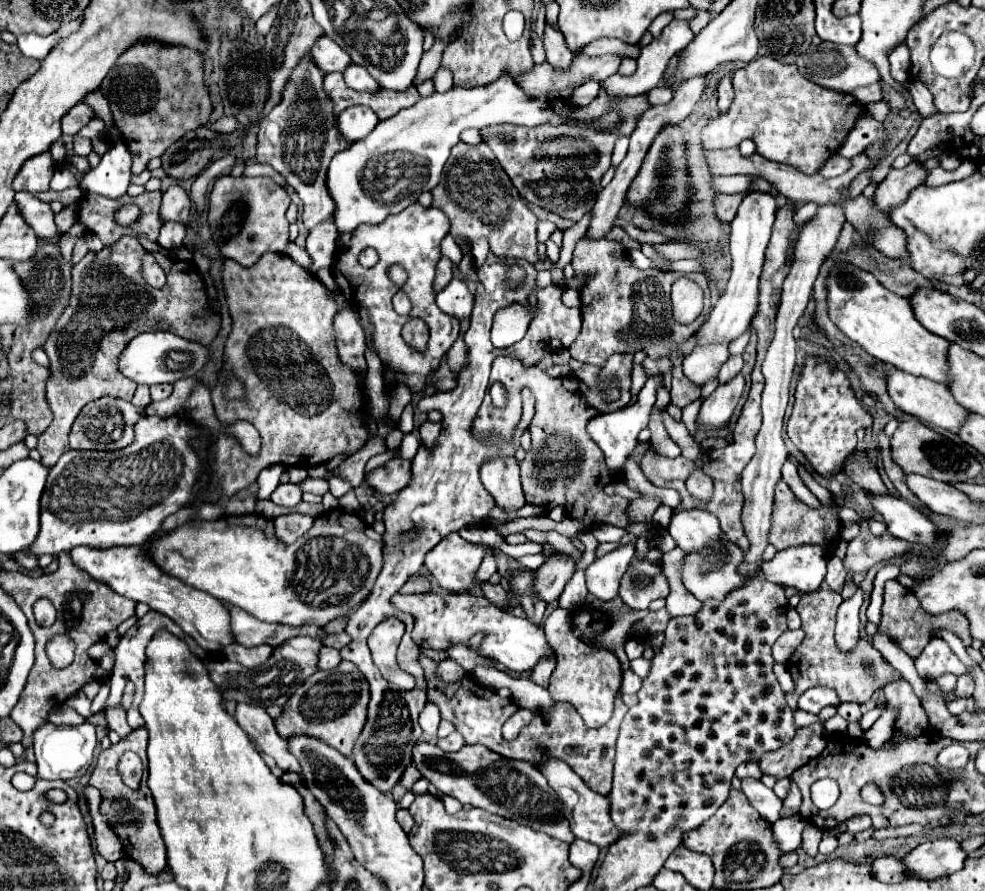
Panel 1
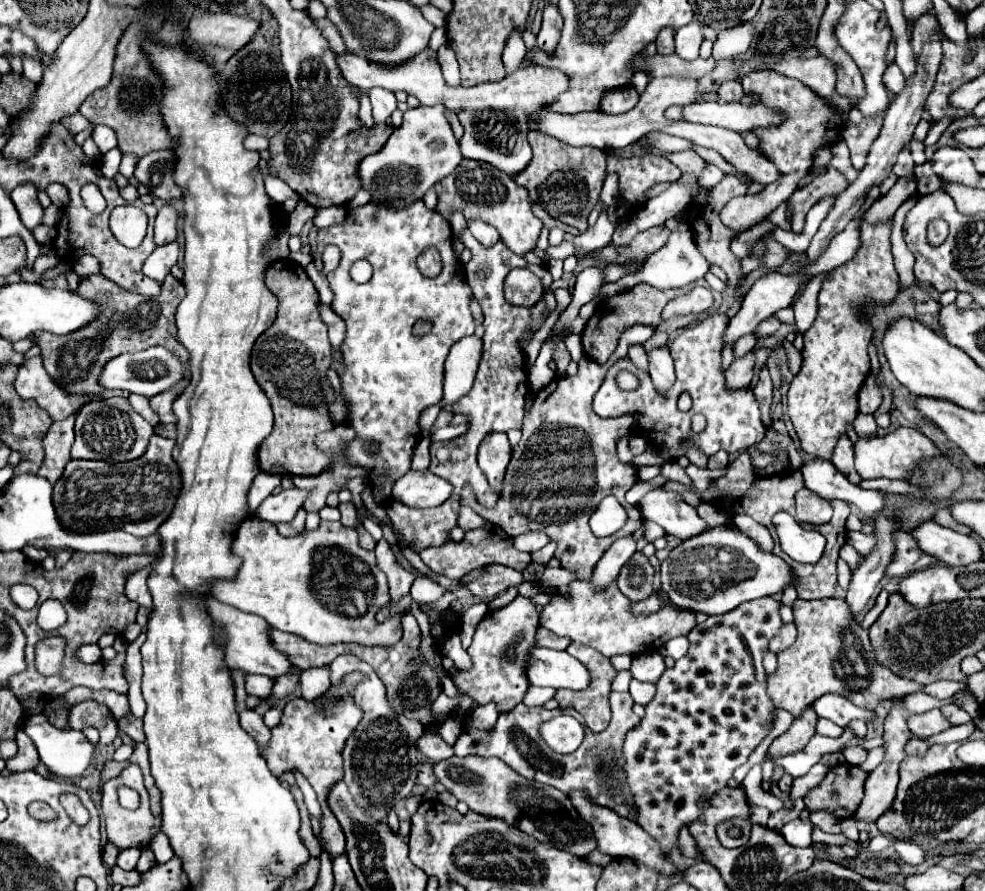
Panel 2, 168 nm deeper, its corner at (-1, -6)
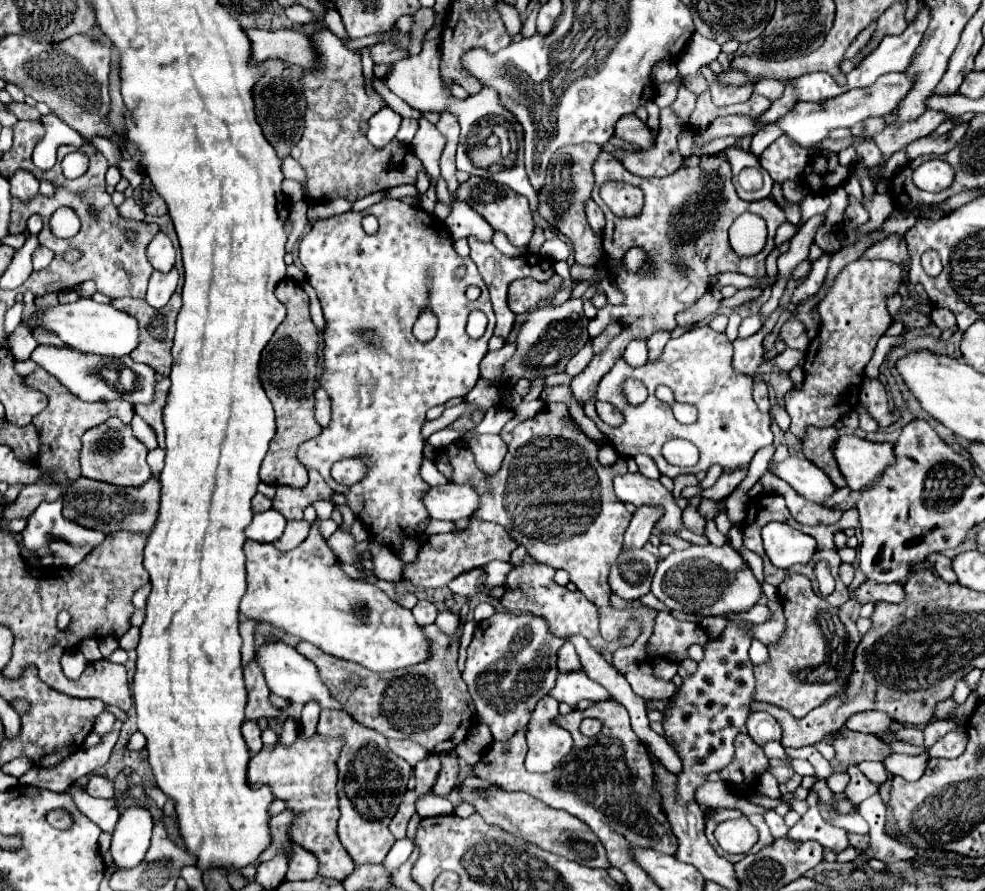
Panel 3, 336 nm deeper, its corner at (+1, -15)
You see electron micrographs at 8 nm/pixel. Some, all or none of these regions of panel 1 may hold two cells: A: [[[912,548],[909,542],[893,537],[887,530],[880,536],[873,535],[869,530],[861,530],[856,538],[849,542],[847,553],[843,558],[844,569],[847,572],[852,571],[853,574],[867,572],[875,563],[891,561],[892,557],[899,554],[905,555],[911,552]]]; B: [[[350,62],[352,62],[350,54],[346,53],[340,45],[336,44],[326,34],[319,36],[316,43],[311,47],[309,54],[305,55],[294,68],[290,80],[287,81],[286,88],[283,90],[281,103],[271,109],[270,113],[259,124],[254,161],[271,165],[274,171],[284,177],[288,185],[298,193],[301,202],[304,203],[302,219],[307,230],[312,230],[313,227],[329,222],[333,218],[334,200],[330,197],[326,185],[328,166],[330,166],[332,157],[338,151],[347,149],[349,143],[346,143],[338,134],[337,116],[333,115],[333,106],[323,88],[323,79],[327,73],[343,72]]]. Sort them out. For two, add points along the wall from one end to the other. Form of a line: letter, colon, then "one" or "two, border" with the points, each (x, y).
A: one
B: two, border (309, 54), (312, 62), (324, 74)

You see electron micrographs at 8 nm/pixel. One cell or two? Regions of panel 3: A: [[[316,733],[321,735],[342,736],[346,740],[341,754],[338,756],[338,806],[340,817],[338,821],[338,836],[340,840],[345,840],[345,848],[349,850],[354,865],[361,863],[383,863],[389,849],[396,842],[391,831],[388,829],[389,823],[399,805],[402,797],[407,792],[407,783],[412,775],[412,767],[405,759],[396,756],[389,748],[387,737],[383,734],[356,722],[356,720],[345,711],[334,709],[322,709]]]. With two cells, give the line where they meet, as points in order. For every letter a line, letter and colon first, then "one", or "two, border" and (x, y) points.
A: one

